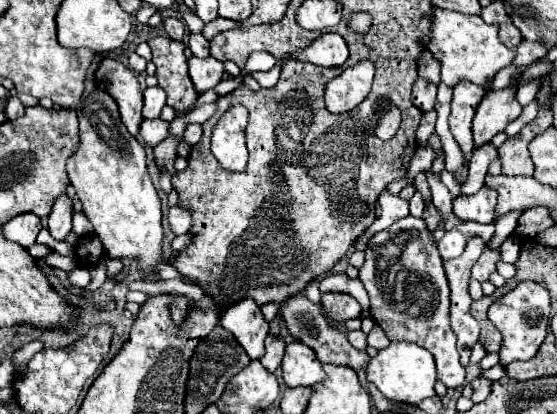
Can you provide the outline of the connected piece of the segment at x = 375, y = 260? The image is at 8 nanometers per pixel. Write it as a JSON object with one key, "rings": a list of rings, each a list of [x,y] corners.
{"rings":[[[396,223],[368,241],[360,279],[370,295],[370,313],[390,341],[416,343],[428,349],[436,359],[438,381],[446,387],[460,387],[464,383],[464,367],[460,365],[456,337],[450,329],[450,289],[436,241],[424,225],[420,225],[422,229],[406,227],[408,223]]]}

